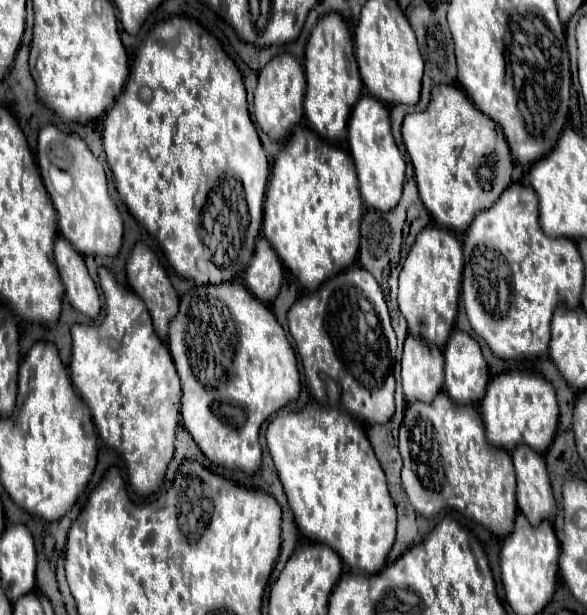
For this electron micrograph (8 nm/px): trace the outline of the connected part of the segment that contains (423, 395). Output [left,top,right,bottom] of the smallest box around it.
[402,335,442,403]

